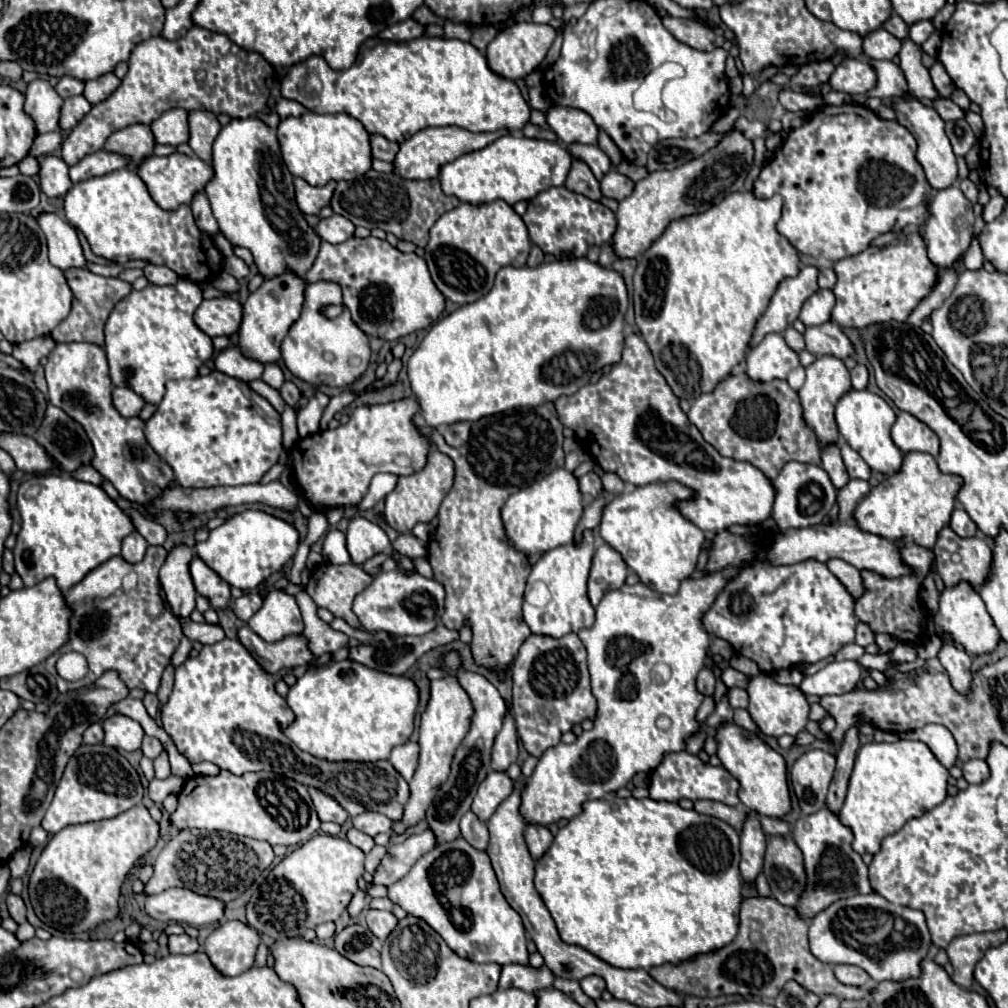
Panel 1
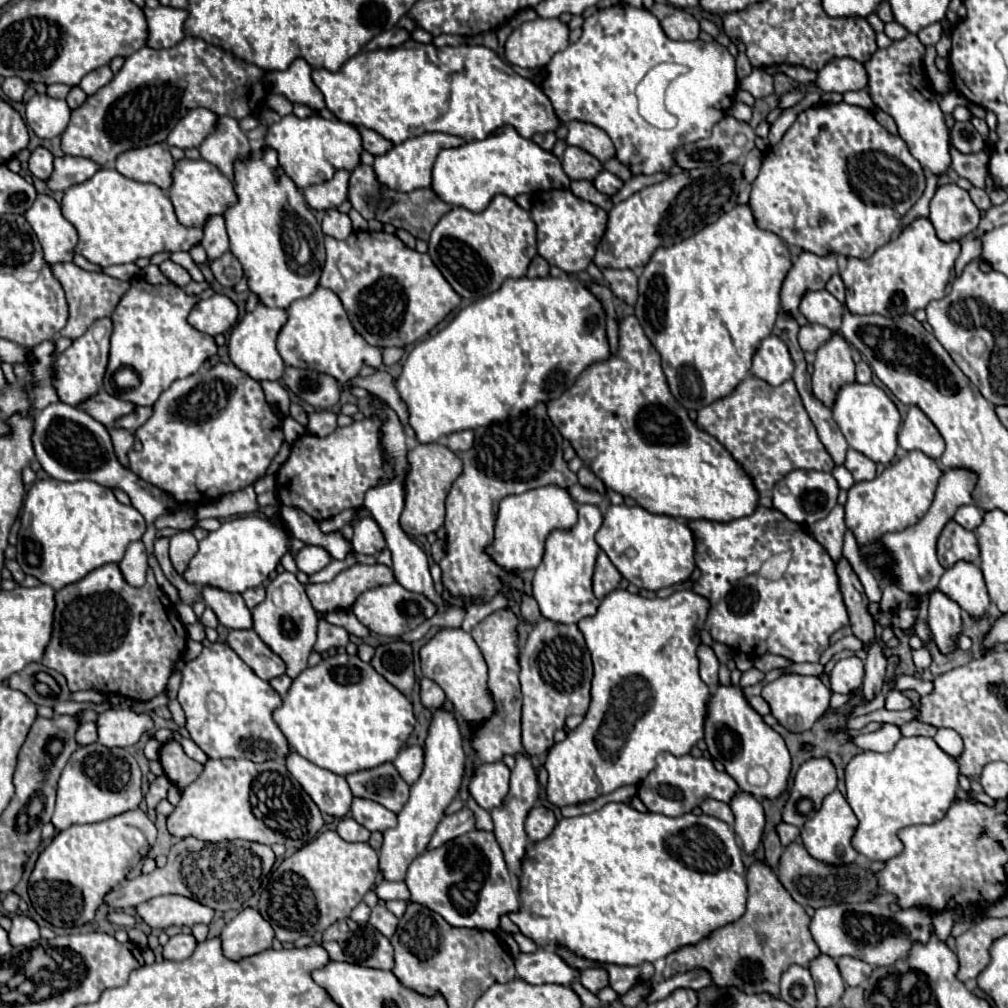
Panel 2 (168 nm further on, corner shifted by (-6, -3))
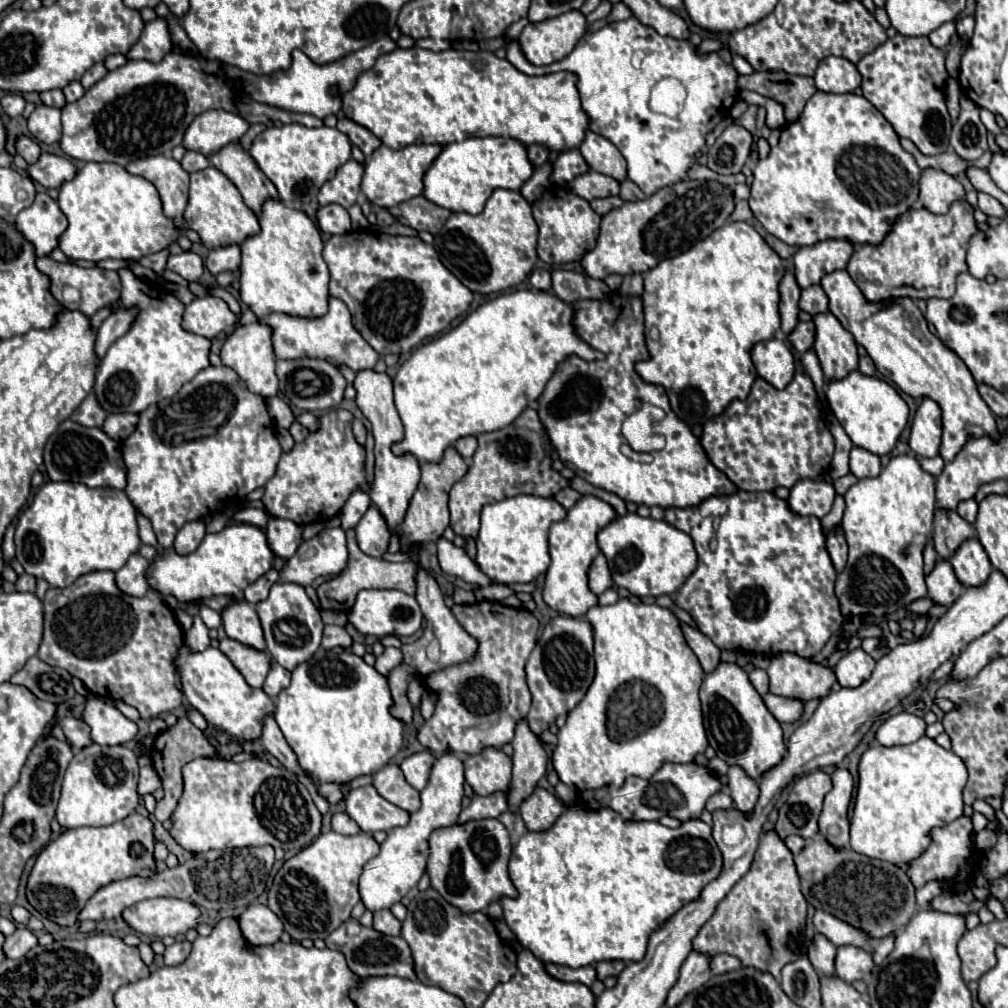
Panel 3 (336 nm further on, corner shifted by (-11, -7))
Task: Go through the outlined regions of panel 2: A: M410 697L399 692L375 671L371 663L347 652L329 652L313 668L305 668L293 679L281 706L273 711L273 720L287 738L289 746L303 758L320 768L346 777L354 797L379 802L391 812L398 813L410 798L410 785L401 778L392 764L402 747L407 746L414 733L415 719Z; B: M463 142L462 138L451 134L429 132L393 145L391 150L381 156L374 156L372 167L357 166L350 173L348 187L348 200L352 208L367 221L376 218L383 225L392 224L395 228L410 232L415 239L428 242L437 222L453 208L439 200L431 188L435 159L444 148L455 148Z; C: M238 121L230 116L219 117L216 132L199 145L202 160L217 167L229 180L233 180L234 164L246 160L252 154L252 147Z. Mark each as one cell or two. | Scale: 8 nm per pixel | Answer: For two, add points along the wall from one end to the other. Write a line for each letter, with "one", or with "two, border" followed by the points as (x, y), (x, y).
A: two, border (391, 763), (384, 761), (374, 767), (353, 771), (345, 776)
B: two, border (372, 166), (375, 177), (383, 185), (391, 189), (405, 192), (420, 187), (430, 187)
C: one

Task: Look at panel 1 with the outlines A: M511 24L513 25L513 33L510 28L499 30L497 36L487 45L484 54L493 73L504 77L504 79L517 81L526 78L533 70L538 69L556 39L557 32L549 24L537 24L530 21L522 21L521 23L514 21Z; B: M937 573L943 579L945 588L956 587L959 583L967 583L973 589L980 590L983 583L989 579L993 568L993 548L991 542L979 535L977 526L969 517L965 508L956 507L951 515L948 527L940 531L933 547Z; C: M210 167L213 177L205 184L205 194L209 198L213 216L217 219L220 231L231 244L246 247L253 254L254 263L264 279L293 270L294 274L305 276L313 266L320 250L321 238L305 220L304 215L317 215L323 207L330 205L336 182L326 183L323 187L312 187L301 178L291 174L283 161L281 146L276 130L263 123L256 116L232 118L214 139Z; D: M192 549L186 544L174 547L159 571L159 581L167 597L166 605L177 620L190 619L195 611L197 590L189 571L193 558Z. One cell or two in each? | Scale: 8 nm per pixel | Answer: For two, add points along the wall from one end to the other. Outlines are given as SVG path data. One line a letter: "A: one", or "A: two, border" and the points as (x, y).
A: one
B: two, border (948, 527), (960, 536), (978, 535)
C: two, border (295, 177), (292, 180), (295, 203), (304, 214)
D: one

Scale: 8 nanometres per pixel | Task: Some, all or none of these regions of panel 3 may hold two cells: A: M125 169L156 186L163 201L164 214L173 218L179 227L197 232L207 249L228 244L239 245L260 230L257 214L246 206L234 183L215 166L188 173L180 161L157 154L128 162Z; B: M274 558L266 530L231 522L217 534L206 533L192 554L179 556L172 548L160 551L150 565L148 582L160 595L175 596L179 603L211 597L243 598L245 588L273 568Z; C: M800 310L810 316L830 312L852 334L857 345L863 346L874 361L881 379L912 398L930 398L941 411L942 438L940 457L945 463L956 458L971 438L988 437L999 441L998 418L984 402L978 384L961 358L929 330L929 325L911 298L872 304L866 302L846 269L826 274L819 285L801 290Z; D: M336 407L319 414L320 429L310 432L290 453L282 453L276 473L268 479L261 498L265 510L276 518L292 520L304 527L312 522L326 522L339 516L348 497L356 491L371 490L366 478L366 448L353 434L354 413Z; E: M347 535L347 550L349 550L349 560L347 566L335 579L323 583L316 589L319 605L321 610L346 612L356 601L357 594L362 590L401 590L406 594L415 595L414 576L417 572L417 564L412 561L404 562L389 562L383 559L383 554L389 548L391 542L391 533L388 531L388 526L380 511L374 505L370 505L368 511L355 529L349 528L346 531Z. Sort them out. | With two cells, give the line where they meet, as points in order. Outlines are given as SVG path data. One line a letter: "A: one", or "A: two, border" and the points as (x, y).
A: two, border (189, 173), (187, 204), (182, 212), (182, 226)
B: one
C: two, border (819, 284), (827, 296), (829, 310)
D: one
E: two, border (355, 529), (354, 535), (357, 545), (368, 555), (381, 558)

